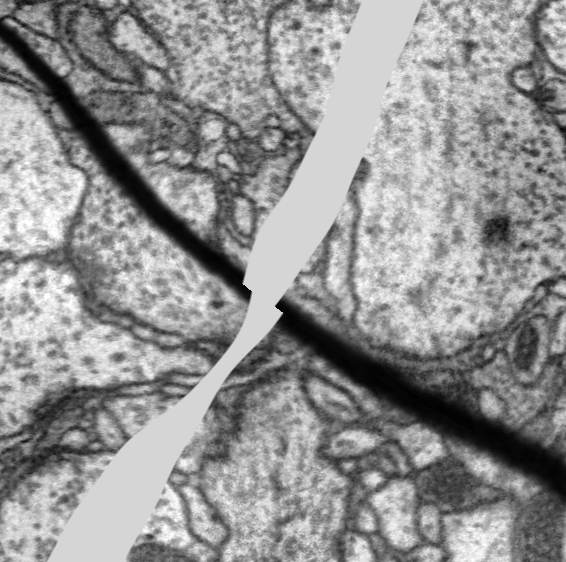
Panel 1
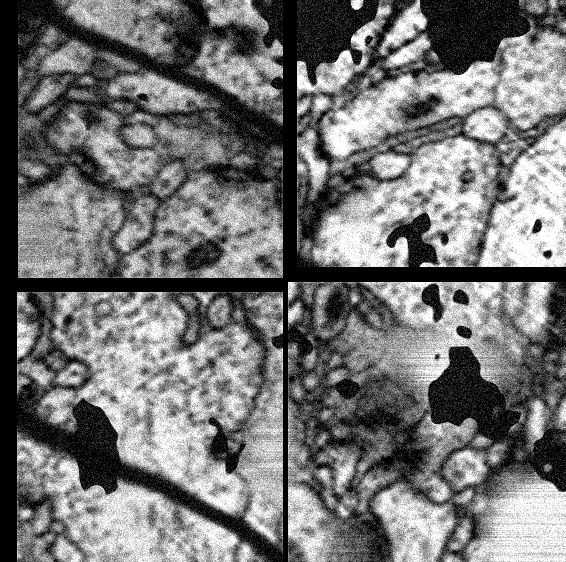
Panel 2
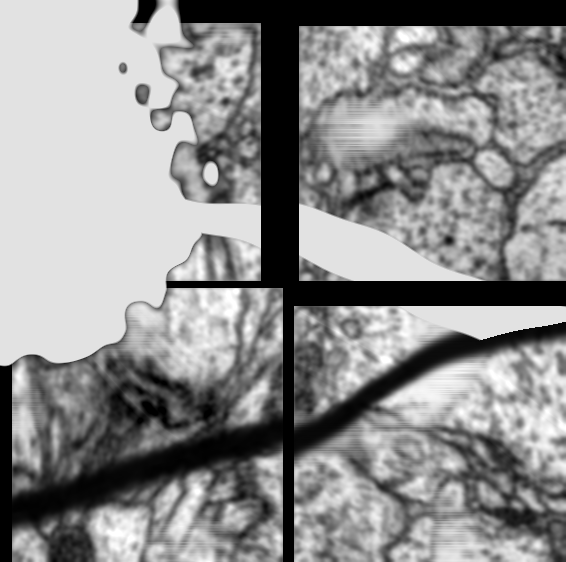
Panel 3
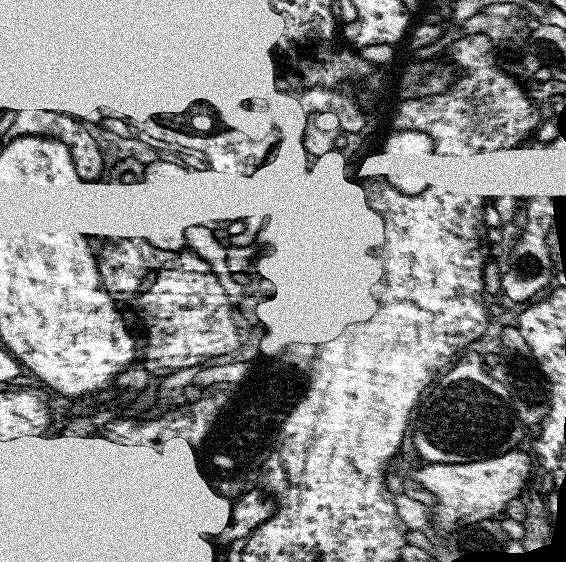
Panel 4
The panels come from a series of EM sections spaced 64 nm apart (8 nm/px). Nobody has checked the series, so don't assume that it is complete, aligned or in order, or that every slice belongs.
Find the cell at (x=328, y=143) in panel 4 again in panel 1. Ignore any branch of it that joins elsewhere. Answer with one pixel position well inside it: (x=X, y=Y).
(x=270, y=140)

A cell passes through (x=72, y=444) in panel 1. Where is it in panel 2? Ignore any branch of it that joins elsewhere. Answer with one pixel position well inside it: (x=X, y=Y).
(x=214, y=151)

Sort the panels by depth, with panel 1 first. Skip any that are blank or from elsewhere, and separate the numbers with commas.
1, 3, 2, 4

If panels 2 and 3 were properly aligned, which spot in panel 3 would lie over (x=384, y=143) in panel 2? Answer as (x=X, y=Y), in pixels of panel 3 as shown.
(x=404, y=160)

